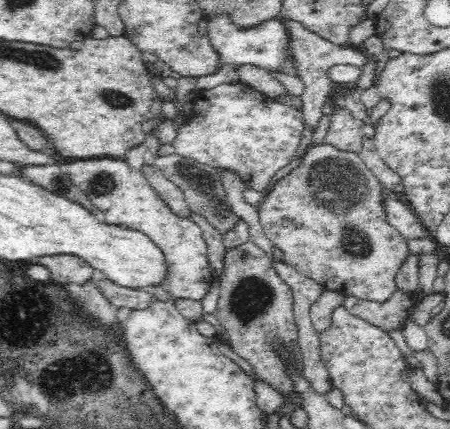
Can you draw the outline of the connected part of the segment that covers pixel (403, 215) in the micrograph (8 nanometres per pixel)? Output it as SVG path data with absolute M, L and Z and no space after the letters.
M387 197L385 201L385 213L388 223L396 228L404 239L424 239L426 236L430 236L428 234L429 230L424 228L419 222L413 208L406 206L404 202L396 200L396 198Z

